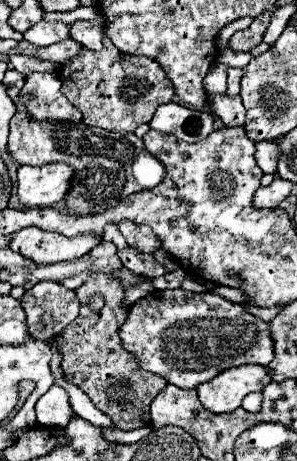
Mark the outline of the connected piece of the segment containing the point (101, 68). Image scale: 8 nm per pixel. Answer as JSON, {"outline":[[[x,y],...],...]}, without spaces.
{"outline":[[[104,35],[102,51],[90,51],[82,47],[80,57],[60,65],[58,79],[62,81],[62,95],[82,111],[82,121],[92,127],[118,133],[134,133],[142,123],[150,123],[158,105],[172,101],[174,87],[166,73],[152,57],[122,53]]]}

